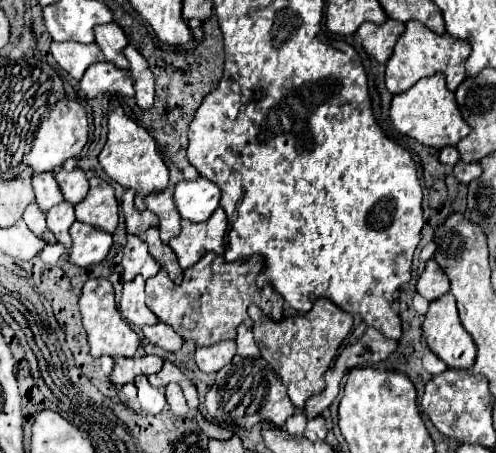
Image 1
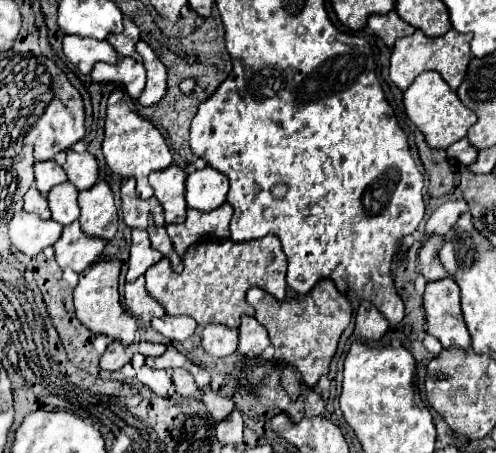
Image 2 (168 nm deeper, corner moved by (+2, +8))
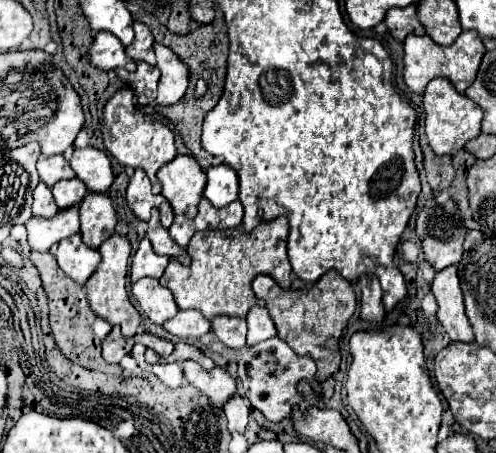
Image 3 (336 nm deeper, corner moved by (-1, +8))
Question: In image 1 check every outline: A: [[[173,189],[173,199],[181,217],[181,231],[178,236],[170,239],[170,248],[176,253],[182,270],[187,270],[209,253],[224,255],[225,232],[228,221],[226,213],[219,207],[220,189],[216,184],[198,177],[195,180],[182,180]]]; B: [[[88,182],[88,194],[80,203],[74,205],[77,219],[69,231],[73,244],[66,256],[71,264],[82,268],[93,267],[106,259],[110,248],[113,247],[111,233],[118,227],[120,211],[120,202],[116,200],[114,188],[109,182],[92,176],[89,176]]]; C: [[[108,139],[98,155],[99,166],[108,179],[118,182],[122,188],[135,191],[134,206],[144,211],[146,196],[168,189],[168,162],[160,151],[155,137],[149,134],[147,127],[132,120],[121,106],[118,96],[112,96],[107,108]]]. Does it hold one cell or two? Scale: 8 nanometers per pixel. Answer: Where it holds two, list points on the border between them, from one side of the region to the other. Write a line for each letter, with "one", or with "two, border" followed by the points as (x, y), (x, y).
A: two, border (218, 206), (203, 221), (195, 222), (185, 218), (181, 219)
B: two, border (77, 219), (94, 226), (110, 233)
C: one

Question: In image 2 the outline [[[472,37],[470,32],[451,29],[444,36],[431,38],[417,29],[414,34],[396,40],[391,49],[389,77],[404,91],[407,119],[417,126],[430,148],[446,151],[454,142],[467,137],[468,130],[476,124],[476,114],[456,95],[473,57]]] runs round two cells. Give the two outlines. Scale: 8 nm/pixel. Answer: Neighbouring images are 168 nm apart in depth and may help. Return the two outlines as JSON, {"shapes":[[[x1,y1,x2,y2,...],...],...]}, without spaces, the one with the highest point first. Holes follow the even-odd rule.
{"shapes":[[[417,29,414,34,396,40,393,49,391,49,392,56,389,59,391,82,401,91,405,91,422,72,435,71,442,76,444,82,452,90,458,90,473,57,470,46,472,37,470,32,451,29,444,36,431,38,426,36,422,30]],[[426,71,418,75,413,84,403,93,403,103,408,120,414,123,424,135,430,148,446,151,449,146,467,137,468,130,476,124,477,117,435,71]]]}

